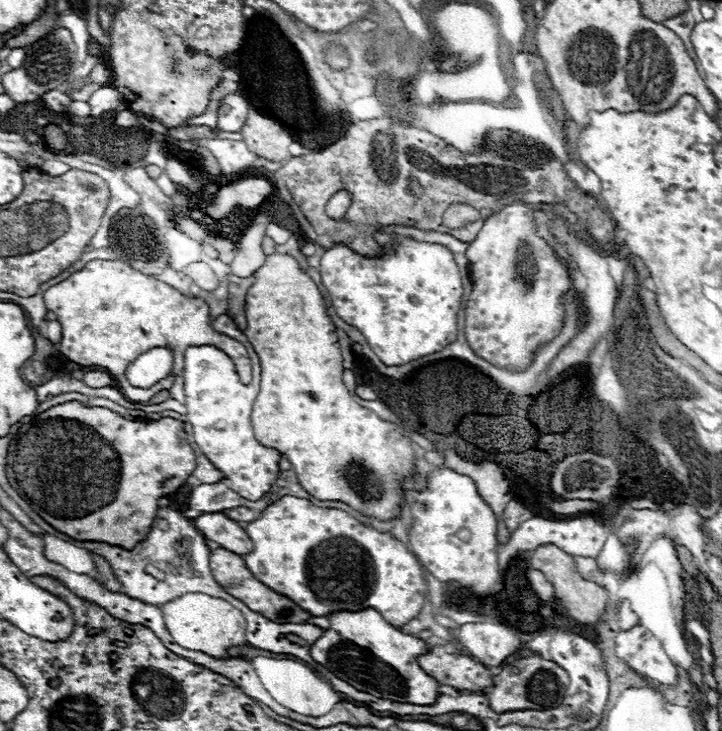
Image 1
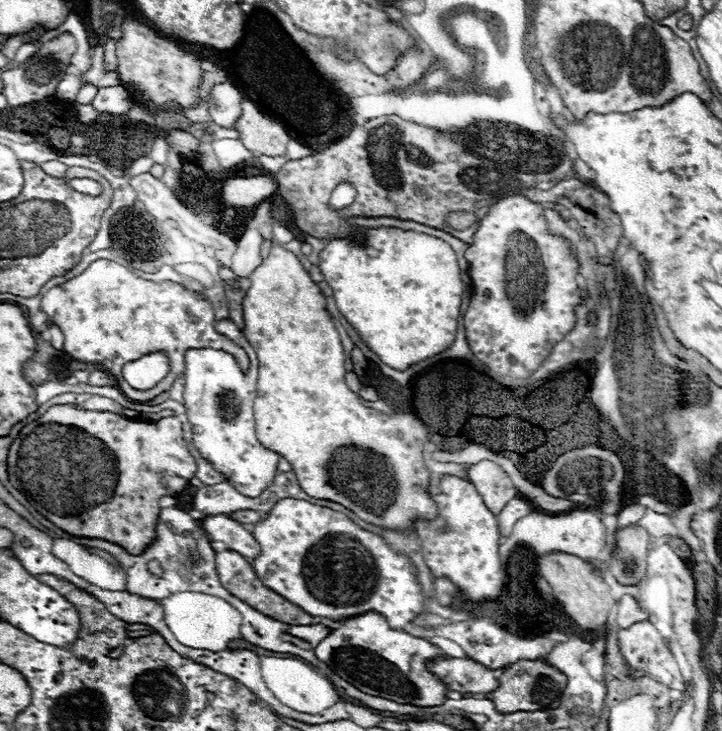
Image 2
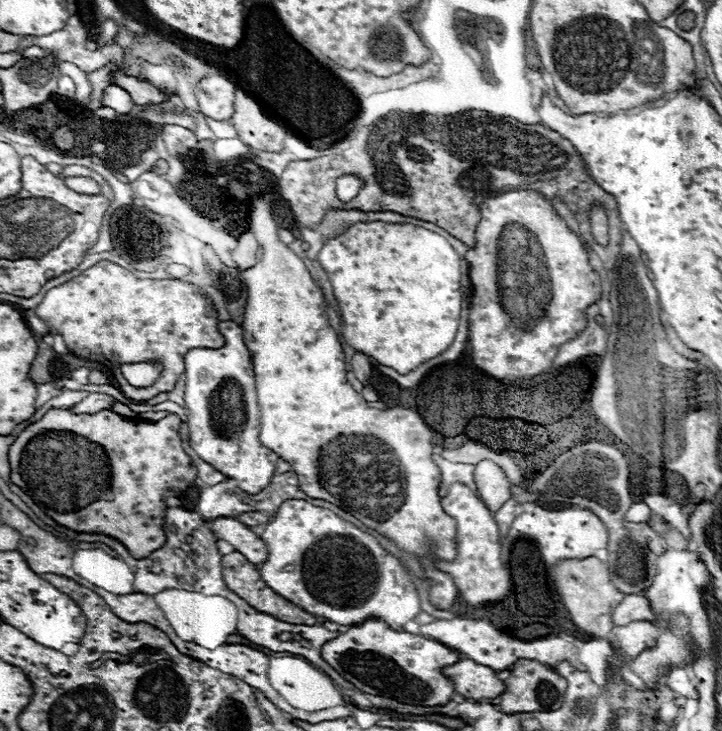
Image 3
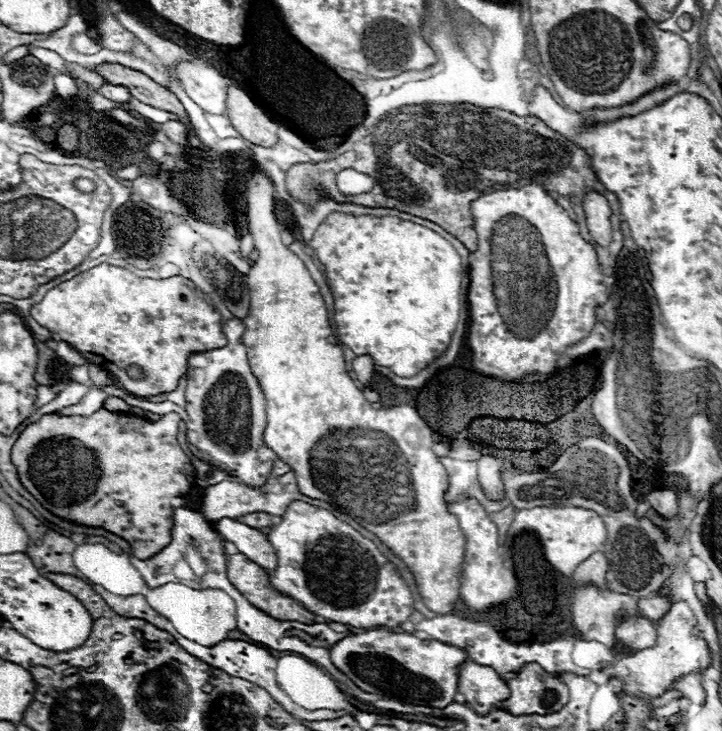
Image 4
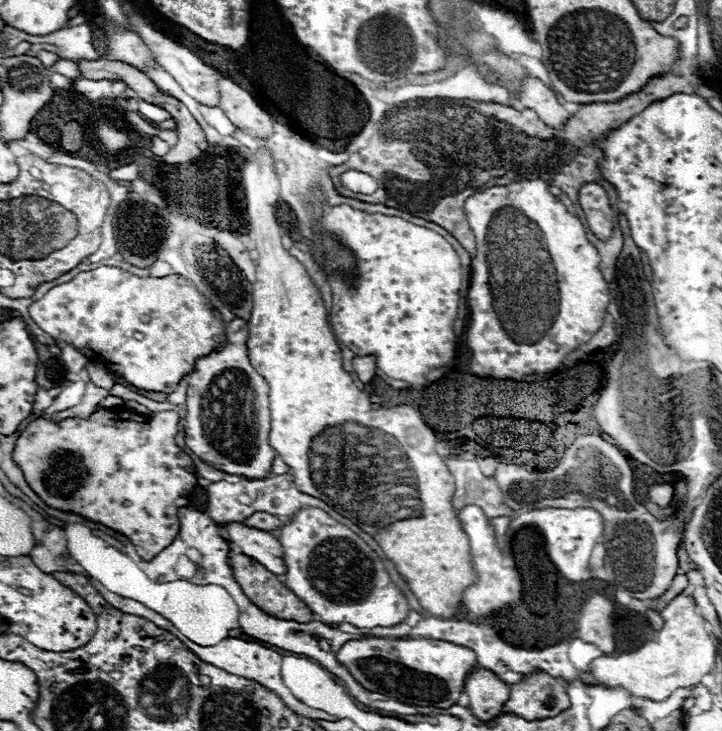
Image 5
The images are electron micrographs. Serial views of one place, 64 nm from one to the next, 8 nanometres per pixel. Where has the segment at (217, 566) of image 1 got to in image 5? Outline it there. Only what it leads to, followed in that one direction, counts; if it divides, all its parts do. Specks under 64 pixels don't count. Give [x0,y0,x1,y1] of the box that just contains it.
[230,554,314,622]

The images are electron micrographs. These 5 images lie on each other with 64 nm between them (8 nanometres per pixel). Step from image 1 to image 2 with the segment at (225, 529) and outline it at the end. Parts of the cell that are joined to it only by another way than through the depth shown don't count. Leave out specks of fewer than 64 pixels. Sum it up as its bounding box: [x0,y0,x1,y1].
[200,514,260,560]

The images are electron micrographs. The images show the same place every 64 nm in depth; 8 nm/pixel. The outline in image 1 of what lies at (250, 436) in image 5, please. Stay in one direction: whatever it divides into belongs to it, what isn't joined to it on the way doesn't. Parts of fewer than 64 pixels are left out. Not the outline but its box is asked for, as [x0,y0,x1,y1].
[184,314,282,502]

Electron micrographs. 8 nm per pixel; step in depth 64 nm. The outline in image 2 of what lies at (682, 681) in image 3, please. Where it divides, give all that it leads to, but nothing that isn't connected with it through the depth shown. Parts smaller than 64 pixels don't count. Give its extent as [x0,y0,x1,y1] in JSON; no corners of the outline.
[618,622,686,690]

